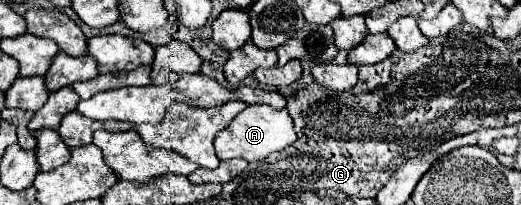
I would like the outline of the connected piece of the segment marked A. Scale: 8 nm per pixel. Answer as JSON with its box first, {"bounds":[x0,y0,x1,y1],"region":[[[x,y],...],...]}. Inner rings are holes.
{"bounds":[215,105,297,161],"region":[[[249,105],[241,115],[235,117],[223,131],[215,137],[215,153],[221,161],[225,159],[247,159],[247,161],[261,161],[269,153],[281,151],[287,145],[295,143],[297,135],[293,129],[293,119],[289,117],[287,109],[273,109],[269,105]]]}

